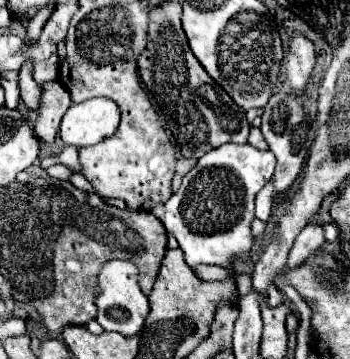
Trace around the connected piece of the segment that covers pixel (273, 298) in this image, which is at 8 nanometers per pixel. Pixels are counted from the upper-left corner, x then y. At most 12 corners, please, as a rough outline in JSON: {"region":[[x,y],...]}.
{"region":[[272,284],[266,288],[266,304],[282,304],[284,294]]}

